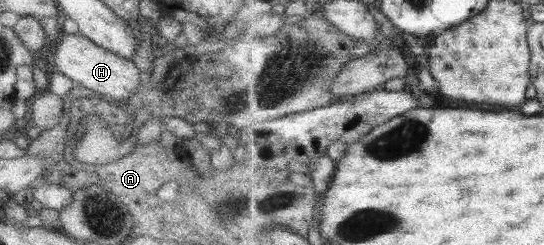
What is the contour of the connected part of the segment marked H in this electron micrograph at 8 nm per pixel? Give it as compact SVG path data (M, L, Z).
M59 33L57 40L53 56L56 71L71 79L75 86L87 88L89 94L100 96L103 99L126 100L143 80L141 73L131 60L115 52L109 52L77 33Z

